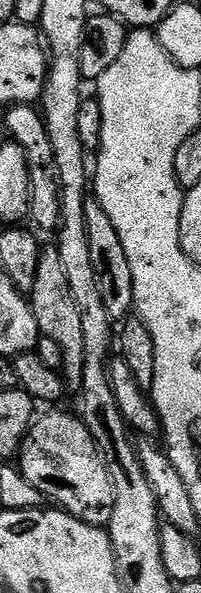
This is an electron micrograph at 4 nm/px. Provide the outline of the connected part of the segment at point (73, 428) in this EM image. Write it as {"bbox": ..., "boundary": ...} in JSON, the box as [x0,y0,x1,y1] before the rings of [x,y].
{"bbox":[17,409,115,528],"boundary":[[[51,409],[48,415],[40,414],[27,430],[23,438],[23,446],[19,449],[17,466],[19,471],[48,500],[56,499],[58,506],[68,511],[73,517],[85,521],[94,527],[106,528],[113,517],[113,501],[115,490],[109,477],[109,469],[103,463],[103,457],[95,447],[93,437],[87,432],[86,425],[78,414],[70,415],[63,409]]]}

